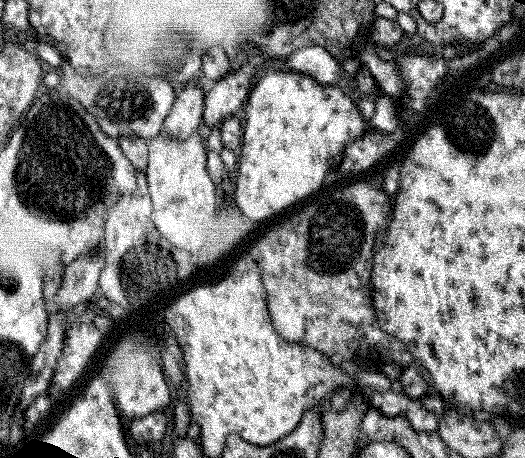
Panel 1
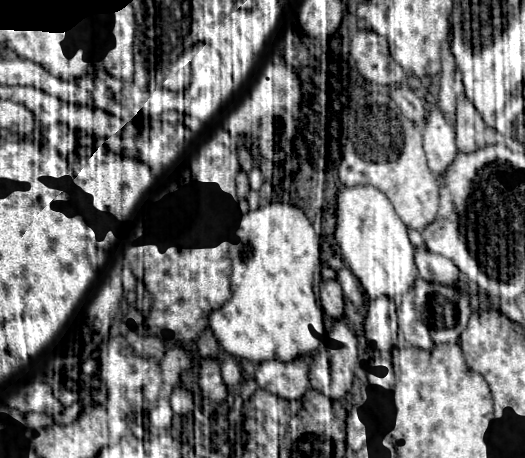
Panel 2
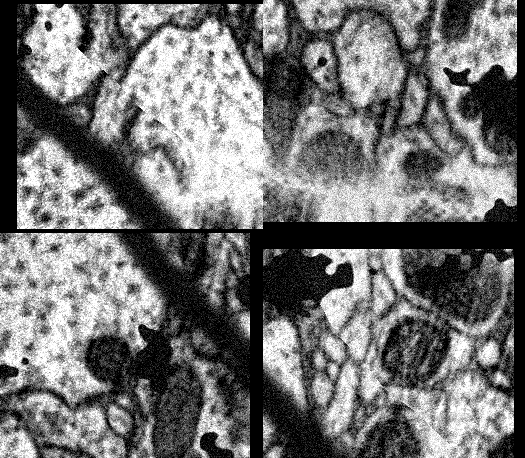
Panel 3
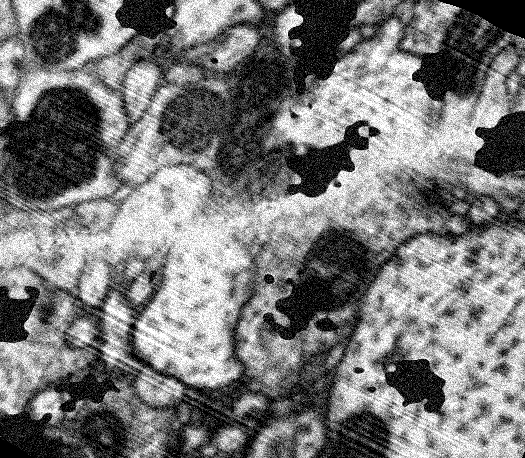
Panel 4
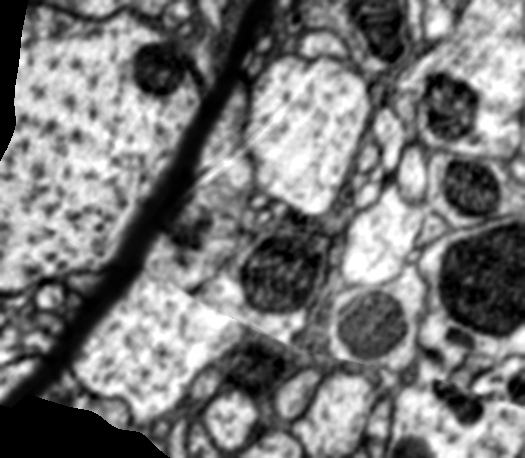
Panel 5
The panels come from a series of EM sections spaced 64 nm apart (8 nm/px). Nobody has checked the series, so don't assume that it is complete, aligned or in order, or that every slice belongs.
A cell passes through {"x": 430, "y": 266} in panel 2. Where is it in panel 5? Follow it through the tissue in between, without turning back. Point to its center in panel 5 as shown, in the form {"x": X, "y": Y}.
{"x": 434, "y": 225}

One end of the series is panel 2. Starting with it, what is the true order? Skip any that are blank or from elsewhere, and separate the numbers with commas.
2, 4, 1, 5, 3

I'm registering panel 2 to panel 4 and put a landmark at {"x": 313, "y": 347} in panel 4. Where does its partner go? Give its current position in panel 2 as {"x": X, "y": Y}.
{"x": 153, "y": 274}

